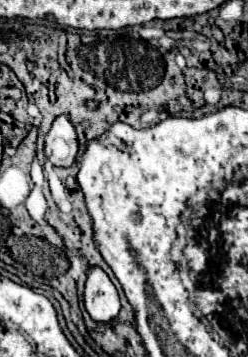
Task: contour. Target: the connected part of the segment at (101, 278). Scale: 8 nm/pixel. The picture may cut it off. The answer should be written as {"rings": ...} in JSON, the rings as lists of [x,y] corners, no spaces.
{"rings":[[[91,267],[87,273],[85,309],[99,323],[109,323],[119,315],[119,293],[101,267]]]}

